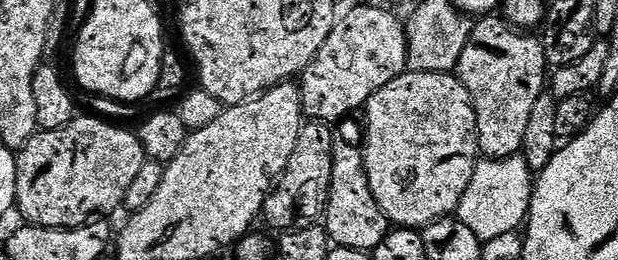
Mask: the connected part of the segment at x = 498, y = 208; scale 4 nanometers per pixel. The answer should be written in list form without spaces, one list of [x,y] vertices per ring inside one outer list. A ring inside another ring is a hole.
[[[515,155],[499,160],[495,165],[498,166],[491,171],[490,182],[483,189],[475,188],[464,205],[466,225],[472,227],[472,231],[483,243],[492,241],[498,236],[508,235],[509,232],[521,230],[530,216],[532,172],[525,160]]]

